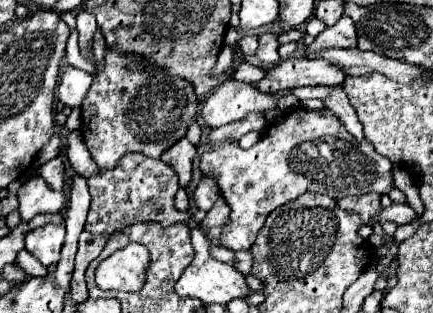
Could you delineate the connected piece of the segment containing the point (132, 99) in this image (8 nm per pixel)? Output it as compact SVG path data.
M89 50L89 56L85 56L85 58L89 58L95 64L97 80L91 84L87 96L81 104L81 118L83 118L81 134L99 168L113 170L119 164L119 160L123 158L123 154L127 154L127 152L141 152L145 156L159 158L161 152L165 148L169 148L169 144L173 144L173 140L185 136L189 122L195 120L195 116L197 116L197 96L189 82L175 78L175 76L167 76L165 72L161 72L159 76L157 74L143 76L145 62L137 56L121 56L119 52L107 50L103 64L97 64Z

